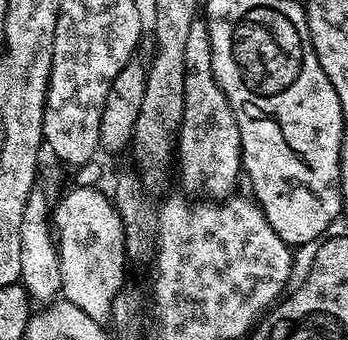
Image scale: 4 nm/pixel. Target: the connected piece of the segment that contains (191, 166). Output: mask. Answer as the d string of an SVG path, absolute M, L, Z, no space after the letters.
M206 21L192 24L185 49L184 114L177 131L177 164L182 189L200 190L200 195L211 200L232 197L235 185L241 182L243 149L241 132L237 128L237 116L221 92L213 76L211 41Z

